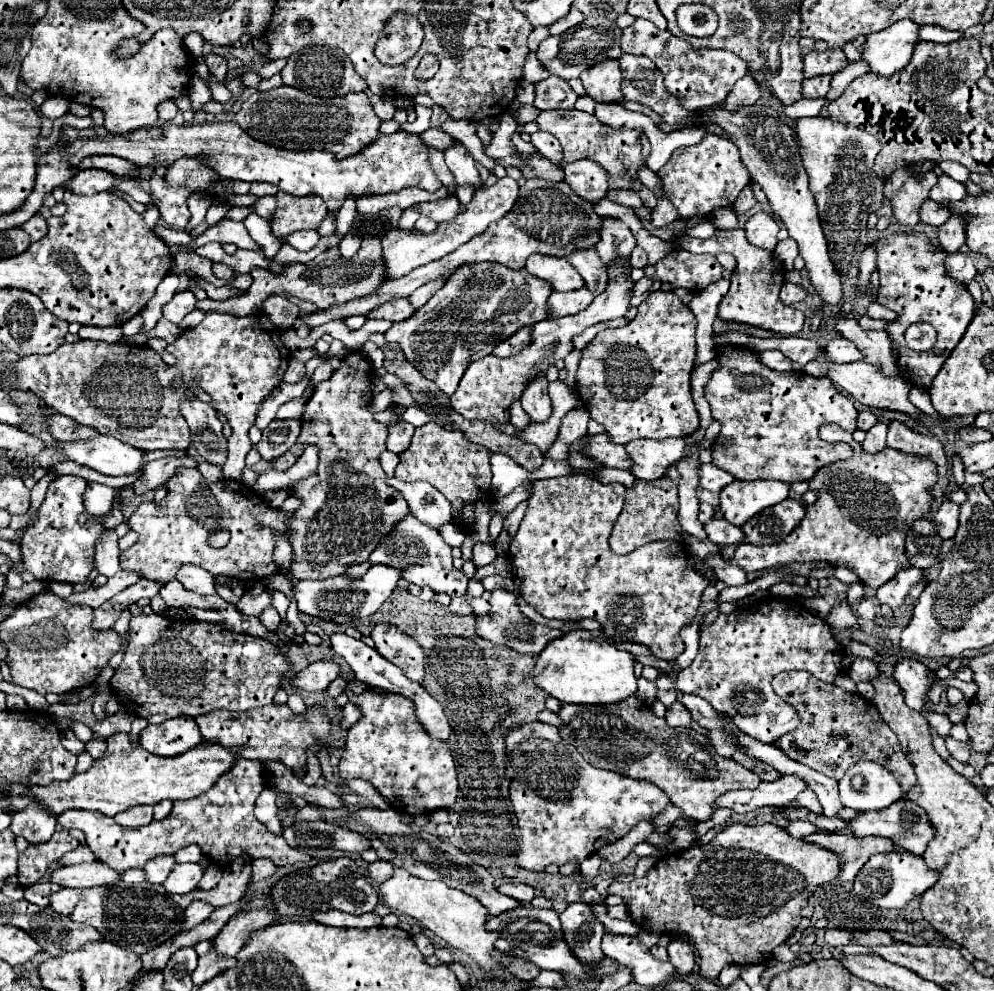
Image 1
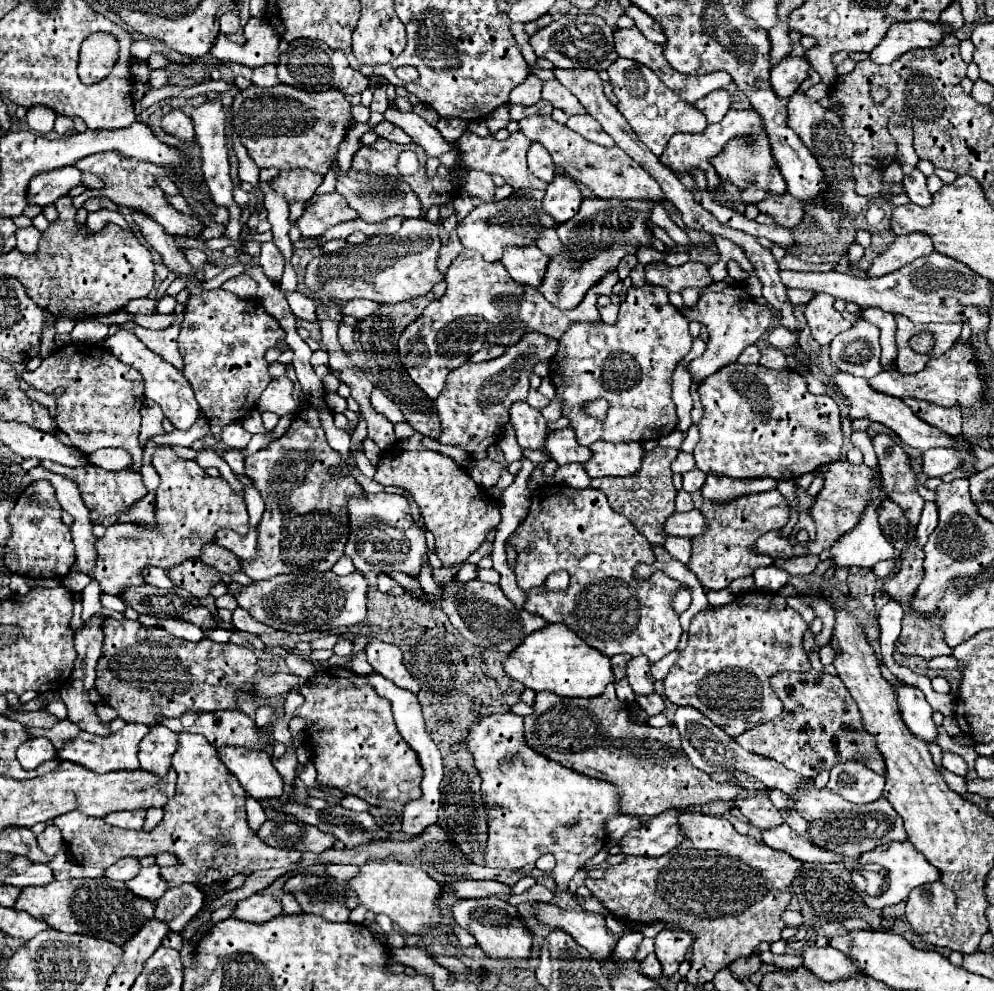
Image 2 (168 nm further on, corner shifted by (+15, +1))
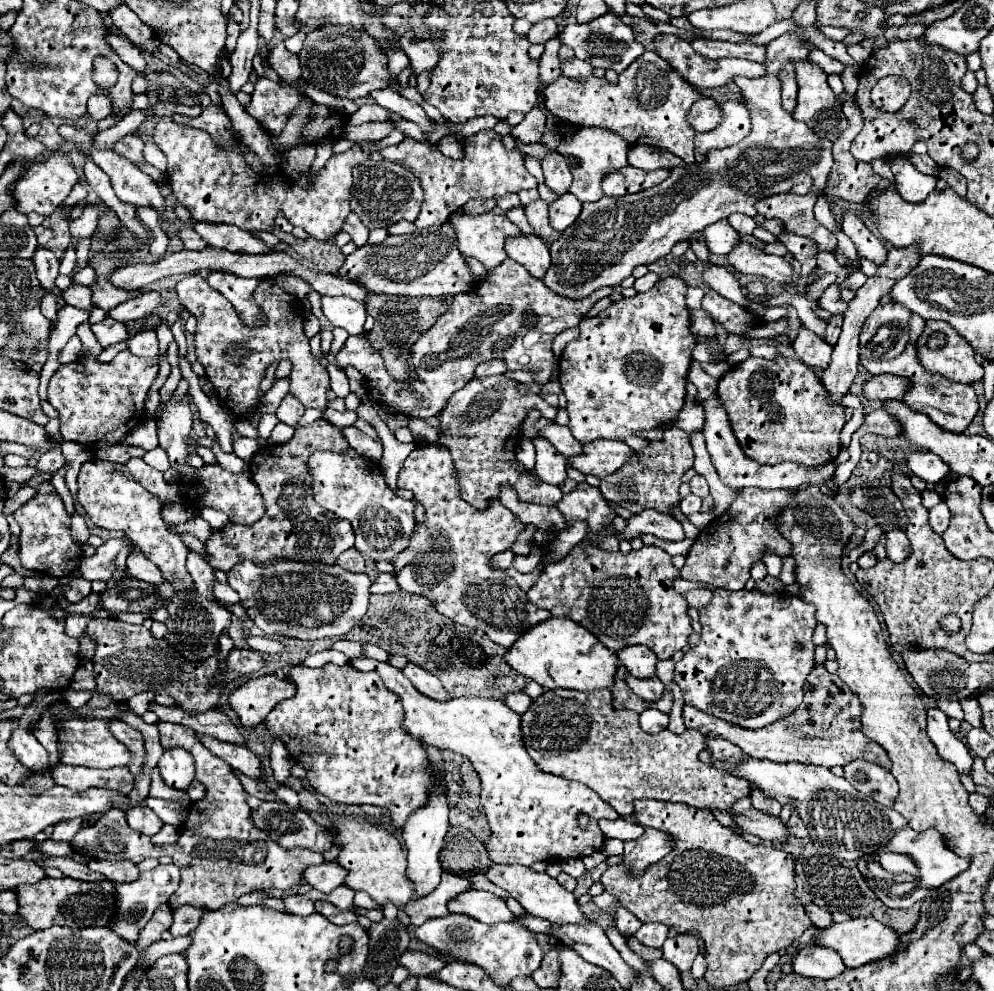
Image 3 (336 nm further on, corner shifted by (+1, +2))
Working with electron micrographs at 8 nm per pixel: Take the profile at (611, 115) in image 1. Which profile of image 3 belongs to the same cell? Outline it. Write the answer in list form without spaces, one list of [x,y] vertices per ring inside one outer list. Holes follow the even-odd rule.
[[[582,128],[564,142],[566,142],[564,146],[558,146],[558,152],[566,158],[576,158],[578,160],[578,166],[570,166],[570,172],[574,174],[574,182],[572,182],[570,192],[574,196],[578,196],[578,200],[582,200],[582,202],[600,200],[604,196],[604,192],[600,188],[602,180],[608,174],[612,174],[612,172],[616,172],[616,170],[620,170],[622,166],[628,164],[626,156],[628,156],[630,146],[622,138],[612,134],[610,130],[600,130],[600,128]]]

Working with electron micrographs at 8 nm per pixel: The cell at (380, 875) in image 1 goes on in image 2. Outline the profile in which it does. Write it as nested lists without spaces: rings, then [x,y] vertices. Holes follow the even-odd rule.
[[[326,865],[326,873],[328,873],[330,877],[350,881],[350,879],[354,879],[354,877],[360,873],[360,869],[354,867],[354,865]]]

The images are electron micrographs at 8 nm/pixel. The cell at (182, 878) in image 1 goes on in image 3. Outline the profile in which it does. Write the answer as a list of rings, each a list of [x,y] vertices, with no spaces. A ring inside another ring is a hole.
[[[158,864],[156,868],[144,872],[138,876],[138,880],[128,884],[116,884],[114,898],[116,898],[116,916],[110,922],[110,930],[116,932],[122,940],[130,940],[134,944],[140,936],[140,930],[146,926],[154,910],[168,902],[168,898],[174,894],[174,890],[180,884],[180,870],[174,864]]]

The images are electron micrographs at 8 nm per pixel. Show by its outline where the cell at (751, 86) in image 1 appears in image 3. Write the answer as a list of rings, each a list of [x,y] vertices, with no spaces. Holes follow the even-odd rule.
[[[700,98],[690,108],[688,120],[696,132],[710,132],[716,128],[716,124],[720,124],[722,114],[718,112],[718,104],[712,98]]]

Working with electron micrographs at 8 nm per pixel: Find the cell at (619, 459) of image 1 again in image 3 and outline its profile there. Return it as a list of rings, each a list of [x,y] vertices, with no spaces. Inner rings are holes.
[[[550,424],[546,428],[542,428],[538,434],[538,438],[548,440],[562,456],[570,458],[576,456],[582,450],[582,444],[578,444],[578,440],[574,440],[572,432],[568,426],[558,426],[558,424]]]

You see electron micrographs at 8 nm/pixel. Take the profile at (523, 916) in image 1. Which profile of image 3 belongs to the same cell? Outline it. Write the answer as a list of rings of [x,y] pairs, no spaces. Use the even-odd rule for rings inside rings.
[[[474,888],[458,894],[446,906],[450,912],[474,916],[484,924],[496,924],[498,920],[514,920],[514,914],[508,910],[502,898],[496,898],[490,892],[482,892]]]

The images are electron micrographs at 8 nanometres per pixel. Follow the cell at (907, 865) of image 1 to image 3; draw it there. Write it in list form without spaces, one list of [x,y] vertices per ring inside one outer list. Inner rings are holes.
[[[910,826],[898,830],[892,840],[886,844],[886,848],[890,848],[890,852],[906,852],[908,856],[914,856],[914,862],[918,864],[918,870],[920,870],[920,882],[918,882],[918,888],[914,890],[914,894],[910,894],[908,898],[914,902],[920,902],[932,888],[938,888],[942,884],[946,884],[948,880],[956,878],[960,872],[964,872],[968,866],[970,866],[970,858],[962,858],[958,856],[954,850],[948,848],[946,840],[942,838],[942,834],[934,828],[928,828],[928,830],[912,830]]]

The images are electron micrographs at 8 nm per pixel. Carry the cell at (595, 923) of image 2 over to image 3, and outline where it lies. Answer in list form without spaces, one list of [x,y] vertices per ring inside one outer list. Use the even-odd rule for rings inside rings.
[[[490,864],[486,868],[486,878],[506,890],[514,900],[520,902],[522,908],[526,908],[528,914],[540,916],[548,922],[558,922],[558,924],[586,924],[584,914],[580,912],[574,894],[564,890],[556,878],[550,878],[546,872],[536,872],[530,866],[520,866],[520,864]]]

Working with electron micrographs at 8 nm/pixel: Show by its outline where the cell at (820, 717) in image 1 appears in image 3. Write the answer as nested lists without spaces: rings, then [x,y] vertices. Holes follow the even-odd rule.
[[[816,666],[804,684],[804,700],[802,704],[782,720],[768,724],[758,730],[748,730],[716,716],[698,712],[696,708],[684,706],[684,726],[692,730],[700,730],[708,738],[724,738],[736,744],[746,756],[758,760],[774,760],[774,762],[802,762],[814,766],[846,766],[852,760],[868,760],[886,770],[890,770],[890,758],[886,756],[880,744],[874,744],[860,730],[860,704],[858,698],[842,684],[838,674],[830,674],[824,666]]]

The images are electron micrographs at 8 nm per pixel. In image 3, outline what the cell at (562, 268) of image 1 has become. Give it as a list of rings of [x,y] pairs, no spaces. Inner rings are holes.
[[[514,236],[506,240],[508,258],[522,264],[534,278],[544,278],[550,268],[550,250],[548,244],[538,236]]]

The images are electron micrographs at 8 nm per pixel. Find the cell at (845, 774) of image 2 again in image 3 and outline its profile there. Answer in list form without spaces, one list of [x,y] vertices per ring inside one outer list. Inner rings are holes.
[[[854,760],[844,766],[844,778],[862,794],[872,796],[882,806],[892,806],[898,796],[894,776],[874,762]]]

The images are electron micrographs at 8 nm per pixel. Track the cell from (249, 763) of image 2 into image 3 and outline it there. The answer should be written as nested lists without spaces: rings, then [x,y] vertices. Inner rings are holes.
[[[198,734],[196,736],[214,756],[222,758],[226,764],[230,764],[234,770],[240,770],[242,774],[250,776],[250,778],[262,778],[262,768],[260,768],[260,758],[250,752],[248,748],[244,746],[238,746],[238,744],[228,744],[228,742],[220,742],[220,740],[214,740],[210,736],[202,736]]]

